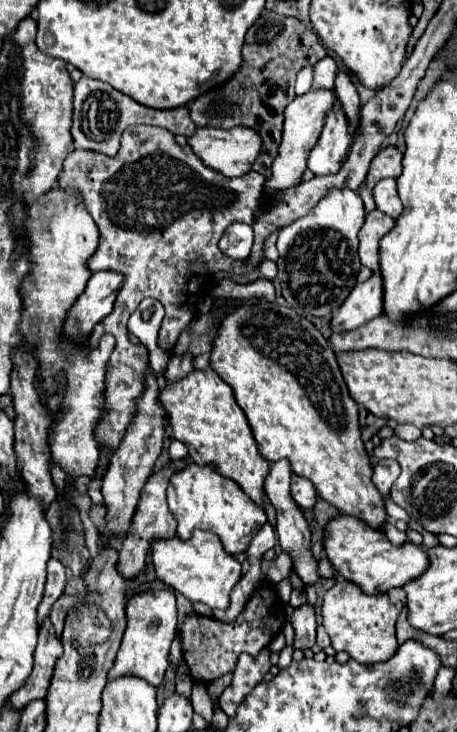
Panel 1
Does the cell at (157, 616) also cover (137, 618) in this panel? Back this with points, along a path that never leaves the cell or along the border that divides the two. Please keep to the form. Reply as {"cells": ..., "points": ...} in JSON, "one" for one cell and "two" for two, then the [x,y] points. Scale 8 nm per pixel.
{"cells":"one","points":[[147,615]]}

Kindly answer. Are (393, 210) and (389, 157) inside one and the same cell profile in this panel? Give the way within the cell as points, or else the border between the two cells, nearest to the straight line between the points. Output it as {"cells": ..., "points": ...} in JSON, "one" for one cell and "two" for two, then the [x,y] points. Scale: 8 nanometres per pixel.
{"cells":"two","points":[[376,208],[372,196],[372,192],[375,188],[375,185],[379,181],[382,181],[383,179],[393,178],[396,180]]}

